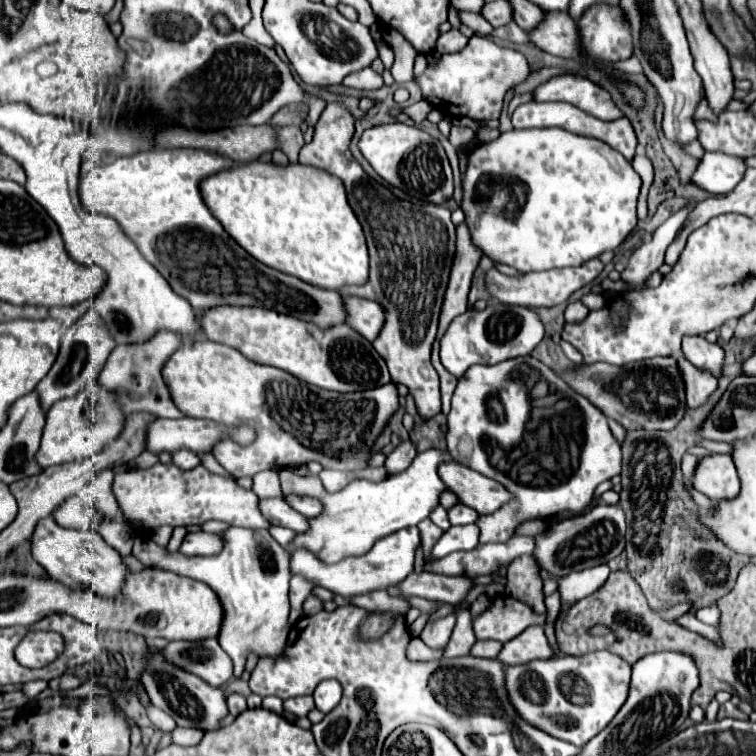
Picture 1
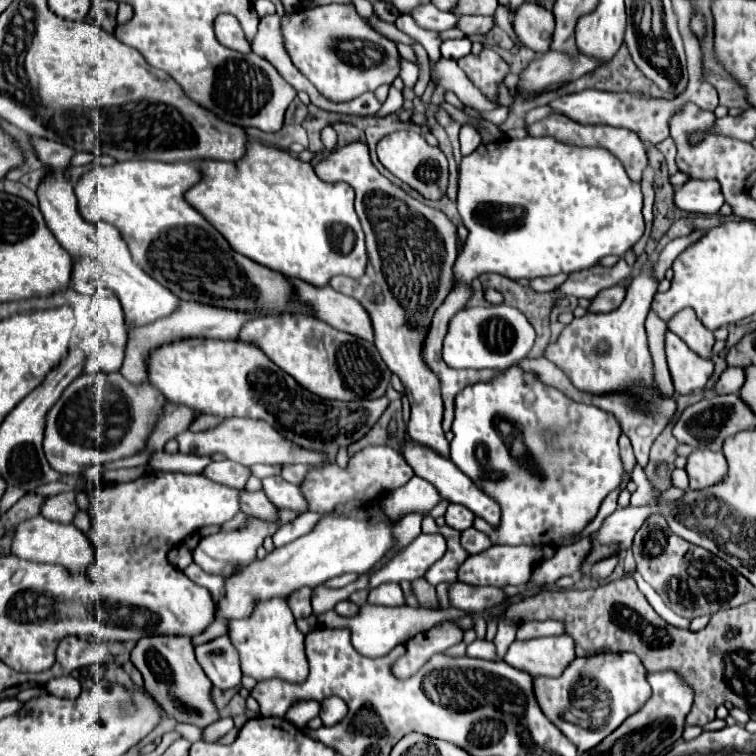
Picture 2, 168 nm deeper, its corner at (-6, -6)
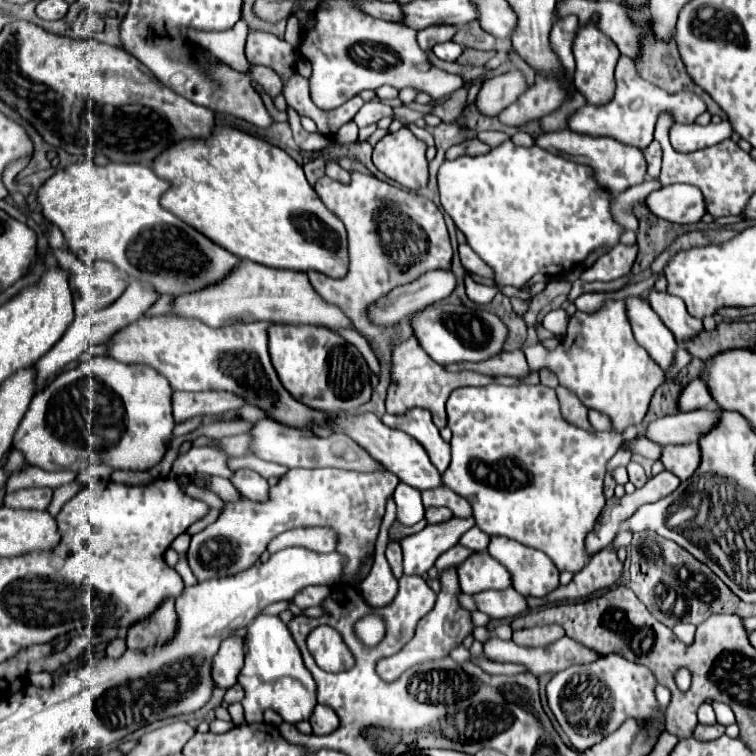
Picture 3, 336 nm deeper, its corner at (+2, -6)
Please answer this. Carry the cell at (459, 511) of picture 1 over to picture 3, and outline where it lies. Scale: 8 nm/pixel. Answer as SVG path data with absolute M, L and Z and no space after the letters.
M429 508L425 510L425 518L429 524L441 524L453 518L453 512L449 508Z

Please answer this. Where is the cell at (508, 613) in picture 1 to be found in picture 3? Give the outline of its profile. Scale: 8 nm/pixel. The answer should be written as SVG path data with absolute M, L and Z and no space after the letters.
M547 624L547 626L533 626L533 628L521 628L513 632L513 642L519 646L543 646L551 644L553 640L565 636L563 628L559 624Z

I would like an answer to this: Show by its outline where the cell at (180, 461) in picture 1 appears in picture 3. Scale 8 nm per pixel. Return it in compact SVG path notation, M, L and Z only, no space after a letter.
M93 356L81 362L77 368L71 368L59 374L45 390L37 392L29 404L29 410L19 424L13 446L19 448L29 464L43 470L75 470L89 464L107 464L119 470L149 470L157 466L165 452L165 440L171 436L171 386L163 376L147 366L129 366L111 356Z

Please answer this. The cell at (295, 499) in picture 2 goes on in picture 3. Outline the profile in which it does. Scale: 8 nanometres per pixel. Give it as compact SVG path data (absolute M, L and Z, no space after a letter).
M237 470L231 482L235 484L235 488L239 488L239 492L243 492L245 498L253 502L269 500L269 482L253 470Z

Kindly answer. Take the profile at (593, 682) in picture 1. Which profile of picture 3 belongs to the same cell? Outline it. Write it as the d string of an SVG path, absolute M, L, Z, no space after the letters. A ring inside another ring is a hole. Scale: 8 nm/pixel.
M607 654L595 662L579 664L555 674L545 692L547 704L555 714L559 726L569 736L573 748L583 752L603 740L607 734L619 728L627 718L649 720L659 716L659 706L653 694L657 686L655 676L647 670L647 666L629 662L621 654ZM589 678L589 680L587 680Z

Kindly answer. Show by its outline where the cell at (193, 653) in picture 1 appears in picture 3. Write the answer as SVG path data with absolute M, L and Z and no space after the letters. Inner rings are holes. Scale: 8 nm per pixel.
M229 636L221 642L219 652L211 662L211 680L217 688L231 688L237 682L237 674L243 666L243 640ZM241 654L241 662L239 662Z

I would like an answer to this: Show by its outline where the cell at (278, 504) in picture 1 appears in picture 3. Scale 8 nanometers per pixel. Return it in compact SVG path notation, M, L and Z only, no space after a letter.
M211 476L211 484L209 488L223 500L223 502L239 502L243 496L239 494L239 490L227 480L227 478L219 478L219 476Z

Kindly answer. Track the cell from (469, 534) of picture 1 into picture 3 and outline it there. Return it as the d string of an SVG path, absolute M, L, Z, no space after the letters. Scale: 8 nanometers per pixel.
M473 526L471 530L467 530L461 536L459 544L465 546L465 548L469 548L469 550L475 550L475 552L485 552L487 550L487 544L489 544L489 534L485 534L477 526Z

